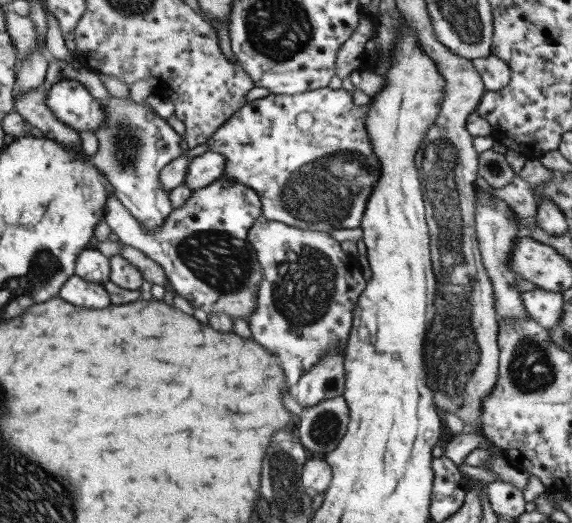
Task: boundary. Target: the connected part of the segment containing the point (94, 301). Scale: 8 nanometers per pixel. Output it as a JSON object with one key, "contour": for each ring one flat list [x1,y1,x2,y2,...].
{"contour":[[76,274,70,276,62,286,60,298,70,304,86,308,104,308,112,303,108,291,102,284,88,282]]}

